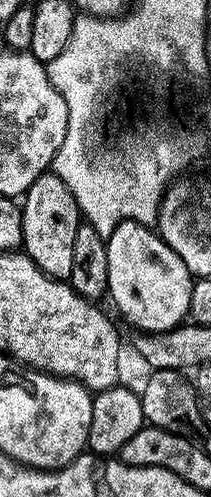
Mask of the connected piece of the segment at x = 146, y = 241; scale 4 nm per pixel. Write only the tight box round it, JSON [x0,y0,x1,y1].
[105,220,195,333]

